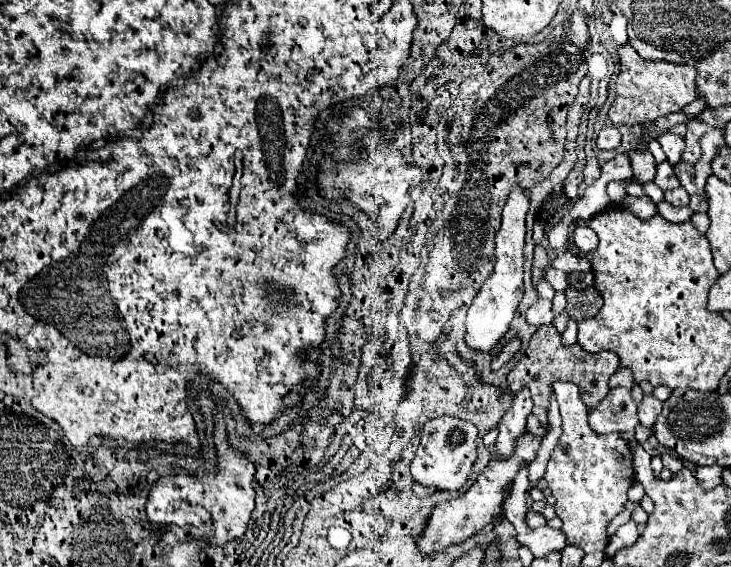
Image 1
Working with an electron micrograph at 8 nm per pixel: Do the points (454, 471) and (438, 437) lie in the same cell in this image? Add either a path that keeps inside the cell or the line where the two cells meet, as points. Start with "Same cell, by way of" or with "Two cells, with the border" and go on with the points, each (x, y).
Same cell, by way of (443, 460)

